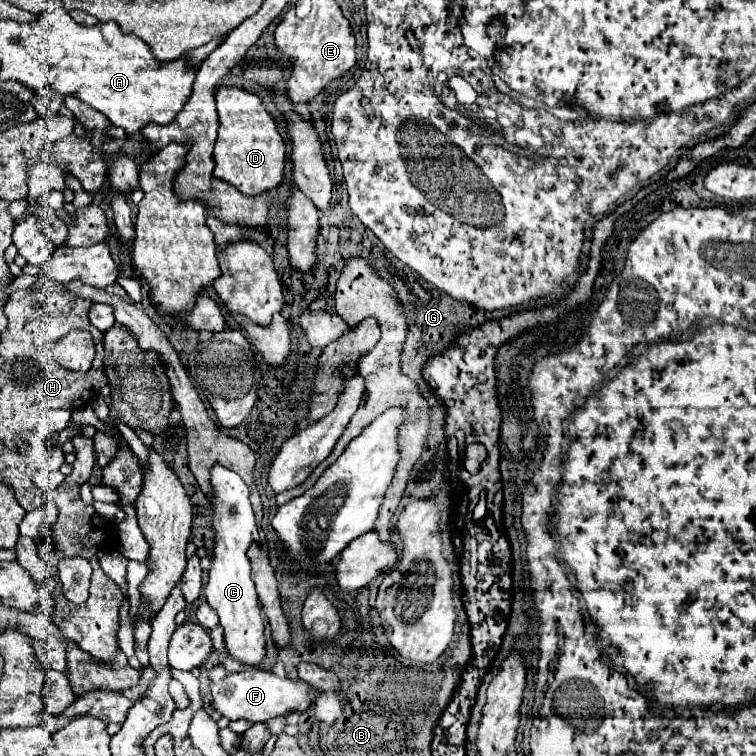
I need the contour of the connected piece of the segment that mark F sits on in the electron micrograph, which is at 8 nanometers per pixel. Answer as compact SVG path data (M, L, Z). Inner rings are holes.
M248 667L240 673L230 673L222 681L214 683L212 695L220 715L232 721L248 719L252 723L260 723L270 717L282 717L290 711L306 711L314 703L314 699L320 695L320 691L308 687L308 683L304 681L294 681L290 677L278 677L270 671Z

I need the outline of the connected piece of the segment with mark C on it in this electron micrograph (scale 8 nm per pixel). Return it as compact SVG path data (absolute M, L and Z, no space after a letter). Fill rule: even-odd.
M216 463L210 469L210 523L214 529L214 551L212 551L212 567L208 571L208 583L204 587L208 605L218 613L220 625L224 627L226 649L238 661L248 665L258 665L266 655L266 629L268 621L260 609L258 593L254 589L254 581L250 577L250 561L246 557L246 549L254 539L258 539L252 505L248 499L248 487L234 473Z

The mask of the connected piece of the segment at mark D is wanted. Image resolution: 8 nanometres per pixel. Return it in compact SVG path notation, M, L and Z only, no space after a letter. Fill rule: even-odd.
M222 85L216 91L216 109L218 109L218 139L214 145L214 177L220 181L226 181L230 185L234 185L240 193L244 195L260 195L268 189L274 189L280 185L282 181L282 173L284 173L284 163L286 163L286 143L280 137L274 119L266 113L260 97L256 97L254 93L248 93L244 89L238 87L226 87Z

